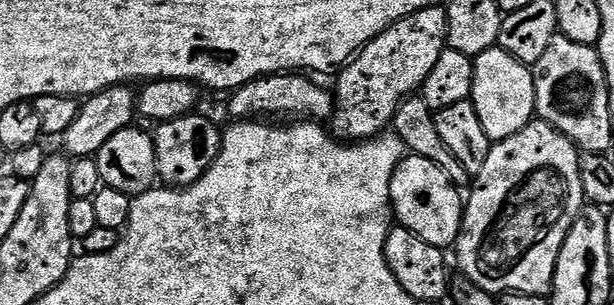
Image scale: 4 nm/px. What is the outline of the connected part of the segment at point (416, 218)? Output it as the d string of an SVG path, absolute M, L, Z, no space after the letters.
M404 155L391 179L391 210L402 227L425 238L425 242L446 249L454 245L463 231L464 207L460 189L447 177L445 170L441 170L441 166L424 156Z

